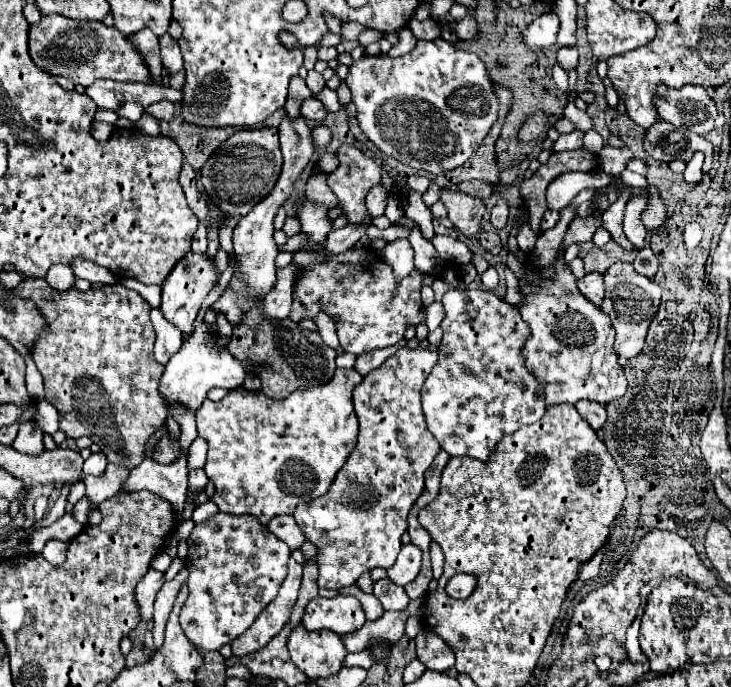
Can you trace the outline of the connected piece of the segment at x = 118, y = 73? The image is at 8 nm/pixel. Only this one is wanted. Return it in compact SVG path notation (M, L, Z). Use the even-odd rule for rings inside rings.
M60 14L42 16L38 24L30 26L28 48L32 62L50 76L62 76L88 88L98 78L118 82L152 82L150 70L138 52L138 48L118 32L114 26L106 26L94 20L72 20Z

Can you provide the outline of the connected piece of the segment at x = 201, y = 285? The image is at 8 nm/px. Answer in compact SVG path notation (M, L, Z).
M190 250L182 260L176 262L176 266L172 268L172 272L166 276L166 280L162 284L160 310L162 310L164 318L168 322L172 322L178 330L190 332L194 328L194 320L196 320L196 314L200 310L202 300L206 298L206 294L216 284L216 276L218 276L218 266L216 266L214 258L210 258L206 252L196 254Z

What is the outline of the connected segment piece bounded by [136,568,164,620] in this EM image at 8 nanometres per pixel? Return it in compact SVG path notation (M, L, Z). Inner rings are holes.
M150 568L146 572L146 576L142 578L142 582L138 584L136 588L136 598L138 598L138 604L140 604L140 612L142 612L142 618L144 620L152 620L152 614L154 614L154 598L158 594L158 590L162 588L164 584L164 574Z

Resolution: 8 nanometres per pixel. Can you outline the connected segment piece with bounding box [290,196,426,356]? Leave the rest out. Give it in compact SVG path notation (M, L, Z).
M306 196L300 198L294 206L296 218L302 226L300 234L308 238L308 244L292 254L292 262L300 266L300 274L292 292L292 322L300 322L302 318L316 320L316 314L324 310L336 324L340 346L356 356L376 348L392 346L404 338L408 326L424 324L426 310L420 300L420 288L424 282L422 270L414 268L406 278L396 280L392 266L372 248L354 248L342 254L326 254L326 260L318 260L314 244L324 244L332 232L328 206L310 202Z

